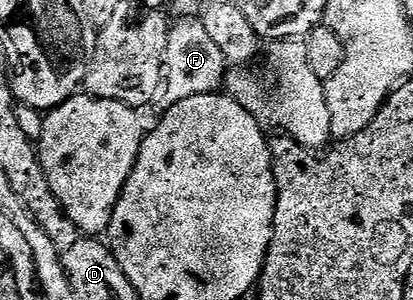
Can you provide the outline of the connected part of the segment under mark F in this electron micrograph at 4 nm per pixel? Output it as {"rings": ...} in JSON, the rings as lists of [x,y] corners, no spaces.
{"rings":[[[186,18],[171,29],[170,37],[166,43],[166,54],[162,62],[162,87],[156,97],[159,109],[165,110],[184,102],[188,98],[197,96],[212,96],[219,91],[218,88],[227,79],[228,65],[222,51],[208,30],[204,30],[201,19]]]}

